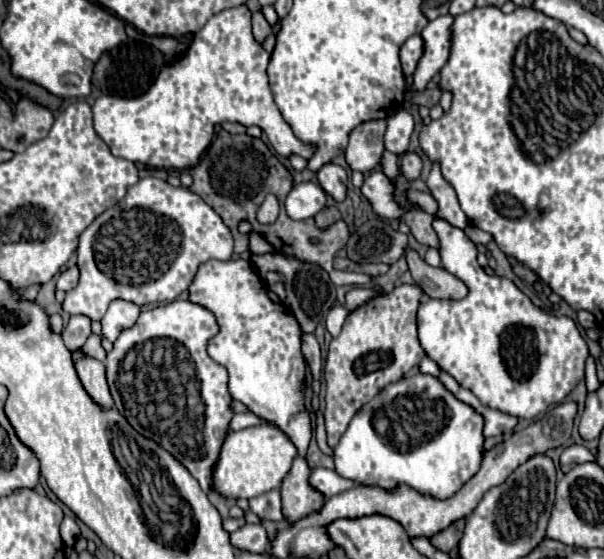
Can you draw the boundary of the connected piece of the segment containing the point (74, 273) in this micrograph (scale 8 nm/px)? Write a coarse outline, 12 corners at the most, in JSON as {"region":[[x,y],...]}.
{"region":[[67,268],[57,280],[57,288],[67,292],[79,282],[79,268]]}

